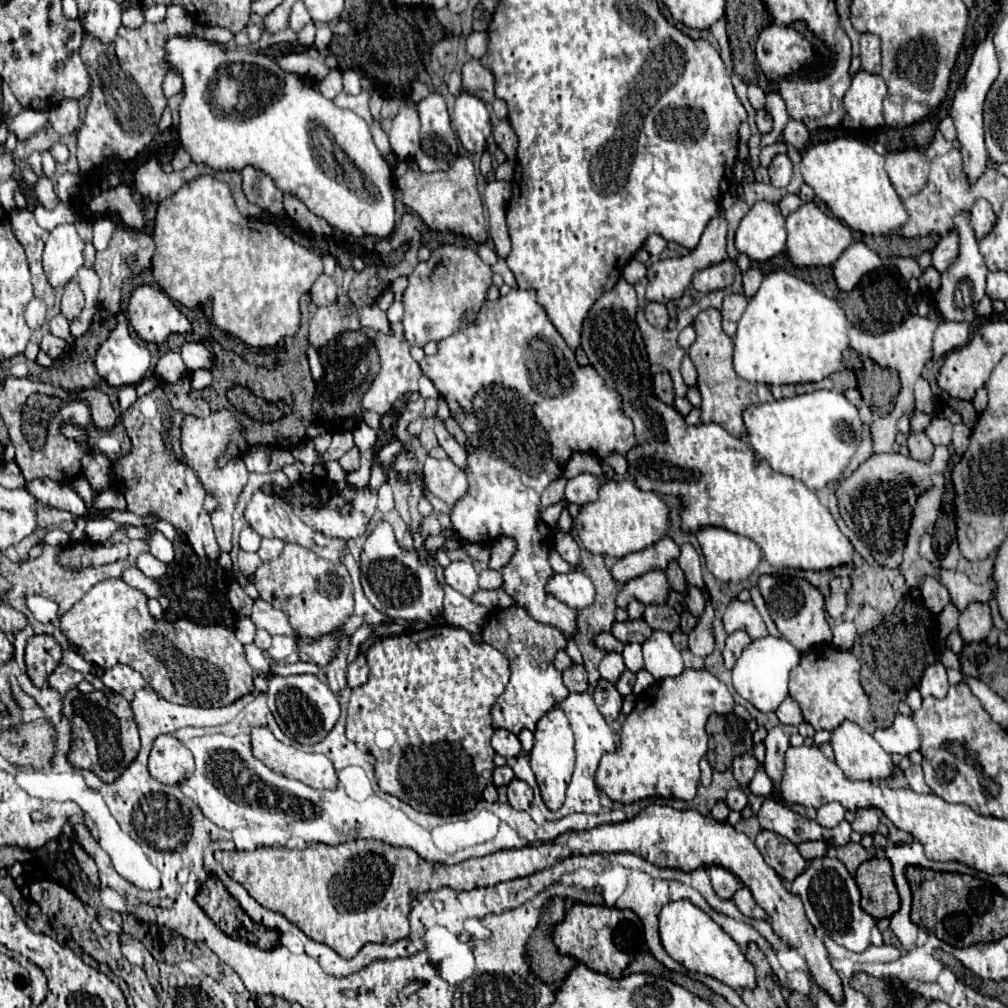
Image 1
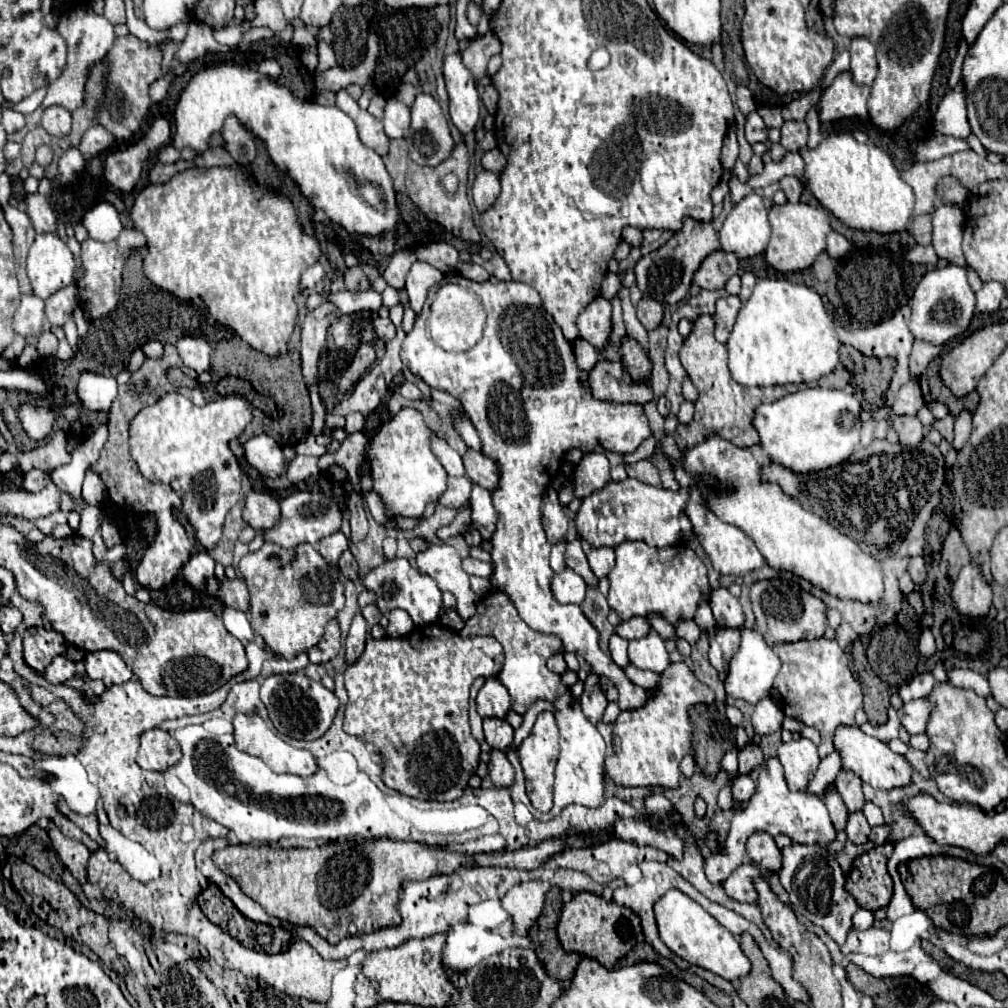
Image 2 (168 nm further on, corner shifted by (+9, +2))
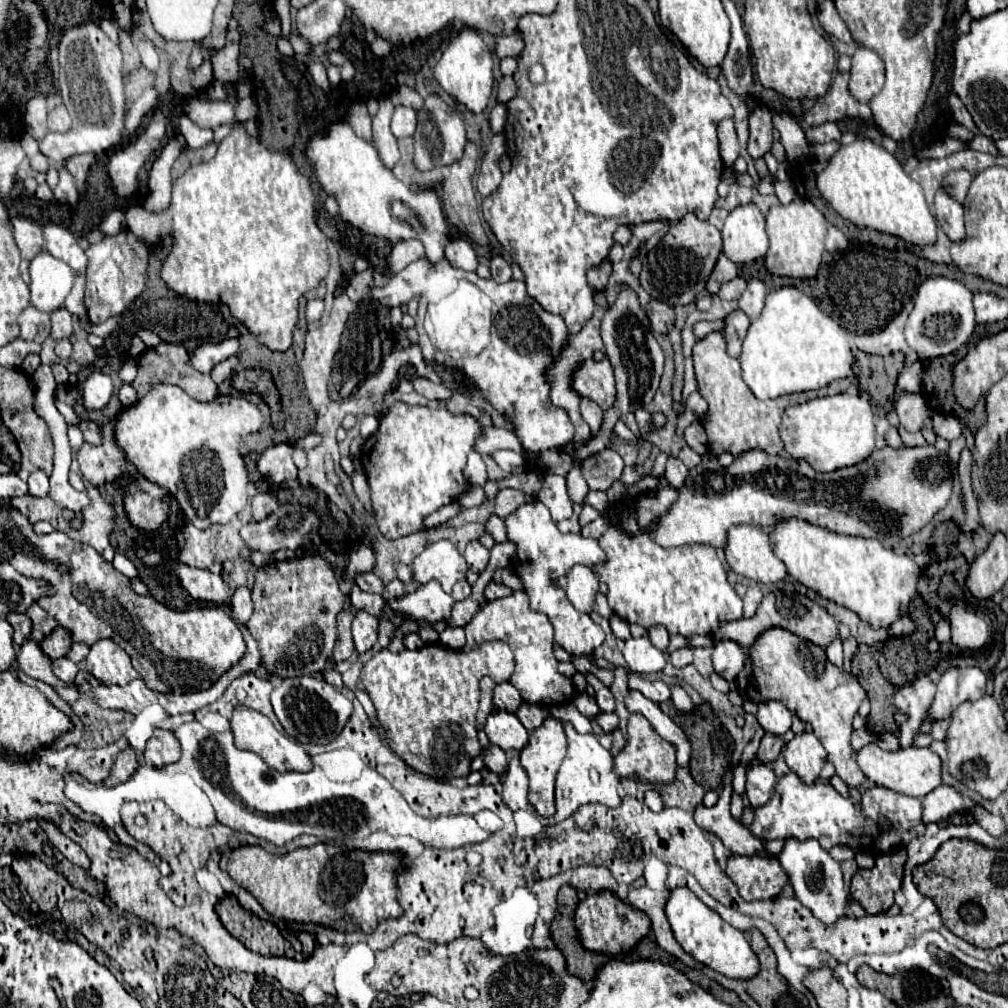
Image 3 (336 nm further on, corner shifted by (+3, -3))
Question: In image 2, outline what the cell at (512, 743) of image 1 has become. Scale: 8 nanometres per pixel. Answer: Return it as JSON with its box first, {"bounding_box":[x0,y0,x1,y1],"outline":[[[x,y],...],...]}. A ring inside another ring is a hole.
{"bounding_box":[483,718,513,750],"outline":[[[485,718],[483,728],[485,728],[487,744],[491,748],[495,748],[495,750],[505,750],[513,740],[513,728],[511,728],[511,724],[507,720]]]}

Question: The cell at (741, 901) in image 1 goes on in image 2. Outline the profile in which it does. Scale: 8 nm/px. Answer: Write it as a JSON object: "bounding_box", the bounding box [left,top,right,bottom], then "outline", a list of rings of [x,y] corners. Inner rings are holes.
{"bounding_box":[723,862,765,904],"outline":[[[745,862],[739,868],[733,870],[733,874],[723,882],[723,888],[729,898],[745,904],[755,904],[757,902],[757,892],[753,886],[755,874],[765,874],[763,868],[759,868],[753,862]]]}

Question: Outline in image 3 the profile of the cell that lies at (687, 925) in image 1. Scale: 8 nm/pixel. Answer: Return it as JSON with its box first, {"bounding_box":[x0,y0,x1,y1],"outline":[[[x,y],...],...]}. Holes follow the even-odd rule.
{"bounding_box":[665,887,759,979],"outline":[[[677,887],[671,891],[669,901],[665,905],[665,915],[671,923],[673,935],[679,941],[679,945],[699,963],[731,979],[751,979],[753,975],[757,975],[759,961],[745,935],[739,929],[725,923],[719,917],[719,913],[715,913],[703,901],[699,901],[697,895],[687,887]]]}

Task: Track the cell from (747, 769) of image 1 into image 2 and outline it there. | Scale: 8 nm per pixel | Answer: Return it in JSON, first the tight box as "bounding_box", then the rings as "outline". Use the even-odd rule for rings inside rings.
{"bounding_box":[739,744,765,774],"outline":[[[747,744],[741,752],[739,752],[739,774],[749,774],[753,768],[761,766],[765,762],[763,752],[759,750],[759,746],[755,744]]]}

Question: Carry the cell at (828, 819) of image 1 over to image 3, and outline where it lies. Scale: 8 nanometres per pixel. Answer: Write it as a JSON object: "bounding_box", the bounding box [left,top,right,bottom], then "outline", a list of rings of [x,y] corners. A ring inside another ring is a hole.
{"bounding_box":[857,743,941,797],"outline":[[[869,743],[859,751],[857,763],[871,783],[889,787],[909,797],[925,797],[941,785],[941,759],[929,747],[909,747],[899,751],[883,751],[877,743]]]}

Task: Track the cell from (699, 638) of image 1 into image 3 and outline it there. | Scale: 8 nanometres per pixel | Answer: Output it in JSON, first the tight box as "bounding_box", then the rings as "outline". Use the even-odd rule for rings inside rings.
{"bounding_box":[669,647,693,667],"outline":[[[689,647],[677,649],[677,651],[673,651],[673,653],[669,655],[669,663],[671,663],[673,667],[685,667],[685,665],[689,665],[691,661],[693,661],[693,651],[691,651]]]}

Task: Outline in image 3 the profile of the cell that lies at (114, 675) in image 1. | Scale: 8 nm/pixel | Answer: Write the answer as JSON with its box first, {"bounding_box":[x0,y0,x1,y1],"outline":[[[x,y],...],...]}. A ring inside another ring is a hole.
{"bounding_box":[85,639,139,685],"outline":[[[99,639],[91,645],[85,669],[105,685],[127,685],[139,677],[129,655],[113,639]]]}

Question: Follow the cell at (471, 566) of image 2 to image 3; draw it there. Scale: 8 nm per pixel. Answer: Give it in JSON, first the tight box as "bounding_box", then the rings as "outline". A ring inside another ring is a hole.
{"bounding_box":[465,539,489,573],"outline":[[[477,539],[469,541],[467,549],[465,549],[465,559],[467,559],[467,565],[469,565],[471,571],[481,573],[487,567],[487,561],[489,561],[489,549],[483,547]]]}

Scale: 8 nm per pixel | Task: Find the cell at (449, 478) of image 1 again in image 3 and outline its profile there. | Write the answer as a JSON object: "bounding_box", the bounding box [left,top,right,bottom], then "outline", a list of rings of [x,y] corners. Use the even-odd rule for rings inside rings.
{"bounding_box":[457,485,485,507],"outline":[[[471,485],[469,491],[465,491],[465,495],[461,495],[461,499],[457,499],[463,507],[475,507],[481,505],[485,501],[485,491],[479,485]]]}

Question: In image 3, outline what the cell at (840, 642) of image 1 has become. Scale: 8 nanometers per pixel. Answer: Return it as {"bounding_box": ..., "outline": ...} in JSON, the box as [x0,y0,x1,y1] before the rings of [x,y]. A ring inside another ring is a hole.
{"bounding_box":[825,637,843,667],"outline":[[[837,637],[825,651],[827,651],[827,659],[829,659],[833,665],[837,665],[837,667],[843,665],[843,649],[841,649],[841,639],[839,639],[839,637]]]}

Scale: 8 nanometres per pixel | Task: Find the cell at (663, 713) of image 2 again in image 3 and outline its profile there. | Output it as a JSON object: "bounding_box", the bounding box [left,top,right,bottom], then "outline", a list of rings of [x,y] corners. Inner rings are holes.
{"bounding_box":[615,713,675,783],"outline":[[[633,713],[629,717],[629,741],[625,745],[625,749],[615,757],[615,773],[619,777],[637,777],[641,781],[651,781],[651,783],[671,783],[675,779],[675,751],[673,747],[669,747],[669,743],[665,743],[655,731],[653,727],[649,727],[649,721],[643,715]]]}

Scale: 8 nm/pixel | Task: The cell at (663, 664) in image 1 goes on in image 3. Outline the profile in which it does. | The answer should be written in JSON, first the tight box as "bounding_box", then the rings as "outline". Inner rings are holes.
{"bounding_box":[623,637,667,673],"outline":[[[631,637],[625,641],[623,657],[633,673],[655,673],[661,671],[667,663],[665,655],[653,647],[653,643],[647,637]]]}

